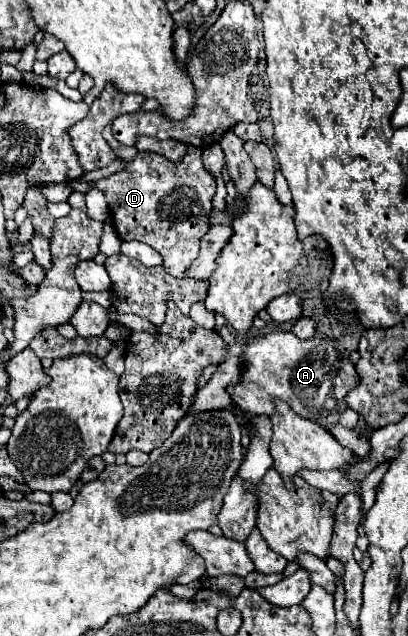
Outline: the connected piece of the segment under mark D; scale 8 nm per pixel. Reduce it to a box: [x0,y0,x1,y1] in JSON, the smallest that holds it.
[94,147,216,277]

